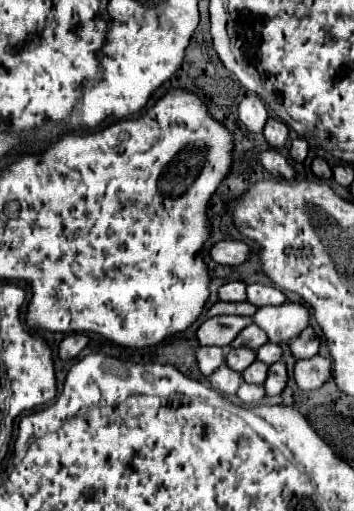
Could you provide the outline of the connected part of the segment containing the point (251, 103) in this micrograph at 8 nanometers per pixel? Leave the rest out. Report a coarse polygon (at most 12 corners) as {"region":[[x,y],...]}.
{"region":[[258,96],[240,102],[238,116],[250,132],[262,132],[268,120]]}

